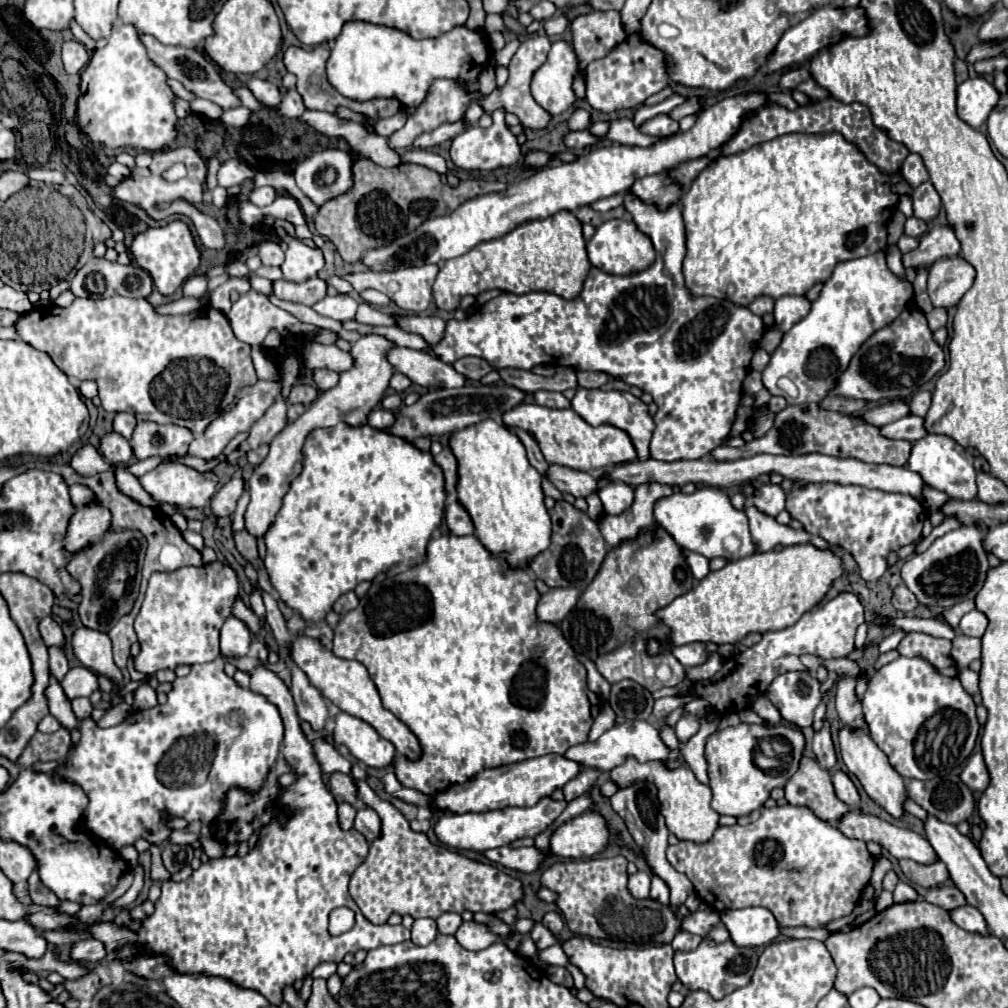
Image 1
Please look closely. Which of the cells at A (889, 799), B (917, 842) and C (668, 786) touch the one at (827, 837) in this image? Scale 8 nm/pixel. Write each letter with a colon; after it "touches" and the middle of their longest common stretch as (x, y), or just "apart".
A: apart
B: touches (847, 836)
C: touches (701, 843)

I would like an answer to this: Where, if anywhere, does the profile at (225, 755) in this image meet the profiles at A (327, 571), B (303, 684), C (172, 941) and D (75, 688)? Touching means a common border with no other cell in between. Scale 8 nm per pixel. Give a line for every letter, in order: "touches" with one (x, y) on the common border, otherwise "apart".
A: apart
B: apart
C: touches (277, 709)
D: apart

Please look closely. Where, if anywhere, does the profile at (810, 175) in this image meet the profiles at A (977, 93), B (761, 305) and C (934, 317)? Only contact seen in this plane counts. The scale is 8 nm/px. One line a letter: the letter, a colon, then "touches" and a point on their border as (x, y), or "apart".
A: apart
B: touches (762, 295)
C: apart

